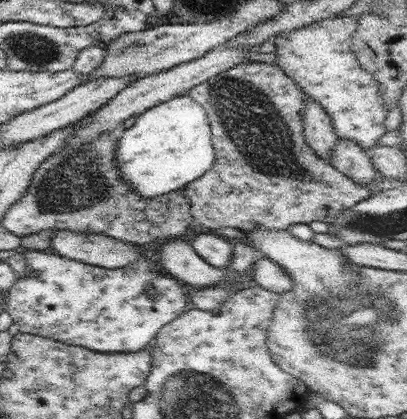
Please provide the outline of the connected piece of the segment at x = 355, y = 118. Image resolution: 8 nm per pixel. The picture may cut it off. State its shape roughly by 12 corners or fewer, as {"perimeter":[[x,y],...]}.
{"perimeter":[[359,16],[282,32],[279,67],[362,149],[388,111],[352,47]]}

